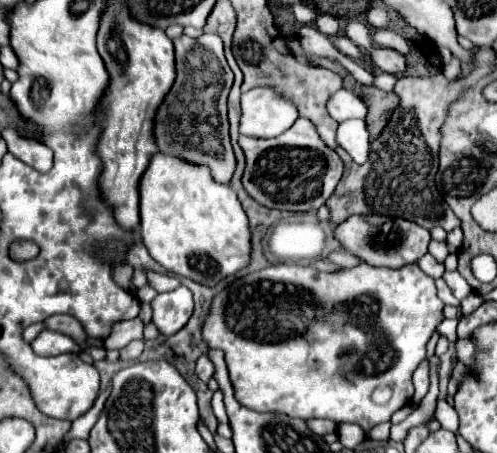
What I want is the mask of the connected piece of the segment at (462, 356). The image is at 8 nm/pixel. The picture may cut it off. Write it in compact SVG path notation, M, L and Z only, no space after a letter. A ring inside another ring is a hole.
M458 340L456 348L458 348L458 360L462 360L462 364L466 368L472 368L472 356L476 352L472 340Z

